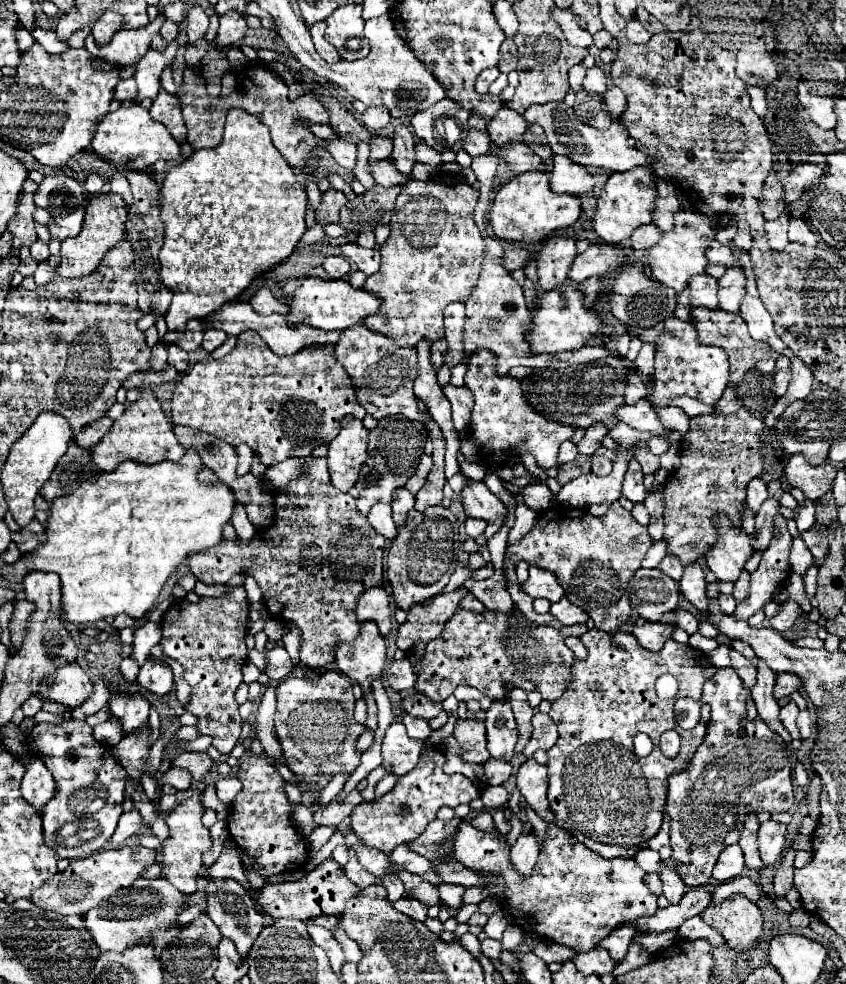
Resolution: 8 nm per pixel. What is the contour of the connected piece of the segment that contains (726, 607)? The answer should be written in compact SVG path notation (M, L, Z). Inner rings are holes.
M720 594L718 602L720 610L722 610L724 614L732 614L732 612L736 610L737 602L732 594Z

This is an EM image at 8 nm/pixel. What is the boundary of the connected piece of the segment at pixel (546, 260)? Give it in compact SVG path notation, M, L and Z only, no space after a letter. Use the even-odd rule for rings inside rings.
M552 236L538 252L538 284L542 290L554 290L568 280L568 270L576 258L576 240L566 236Z

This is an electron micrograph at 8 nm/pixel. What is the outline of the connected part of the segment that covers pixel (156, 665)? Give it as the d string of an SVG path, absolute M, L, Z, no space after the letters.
M146 660L140 666L138 678L136 682L140 686L144 686L148 692L154 692L158 696L168 694L174 686L174 678L172 678L172 668L164 662L156 662L156 660Z

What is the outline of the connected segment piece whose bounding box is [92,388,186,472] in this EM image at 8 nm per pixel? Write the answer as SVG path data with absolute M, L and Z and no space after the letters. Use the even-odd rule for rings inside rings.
M142 388L138 400L124 410L124 414L110 428L110 432L92 448L92 460L100 470L112 472L124 460L150 462L150 464L161 460L178 462L184 456L184 452L186 448L178 442L174 434L174 426L168 420L168 414L162 410L154 390Z

